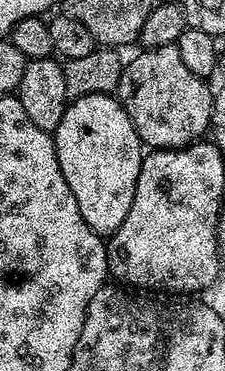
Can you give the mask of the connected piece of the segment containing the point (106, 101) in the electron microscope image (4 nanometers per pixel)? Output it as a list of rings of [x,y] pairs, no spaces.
[[[94,94],[81,96],[68,101],[65,116],[61,116],[61,124],[53,131],[57,164],[61,164],[61,176],[65,176],[65,184],[69,184],[69,192],[73,192],[73,200],[77,200],[77,208],[81,208],[81,216],[85,216],[85,224],[93,228],[100,236],[110,236],[125,224],[125,216],[129,216],[129,208],[133,208],[133,196],[137,188],[137,176],[141,172],[141,164],[145,157],[143,141],[133,128],[133,120],[119,103],[118,97],[110,94]]]

